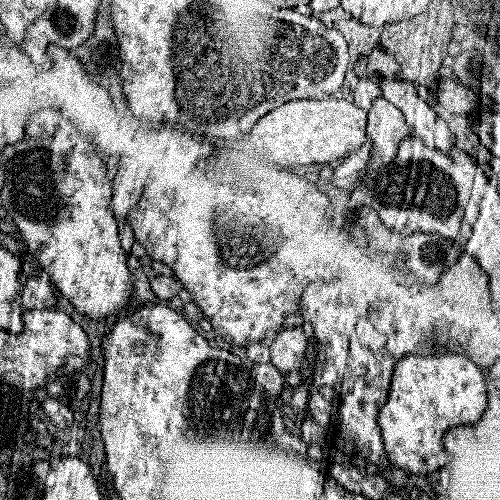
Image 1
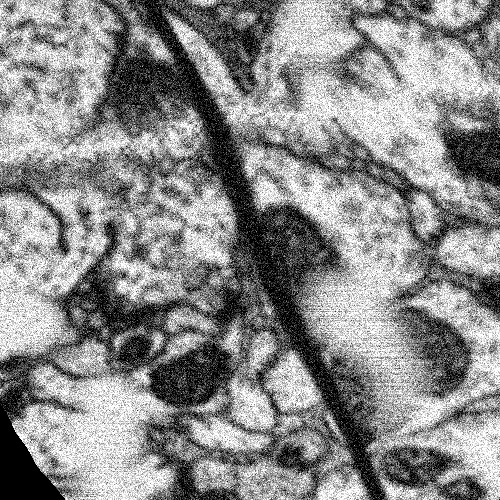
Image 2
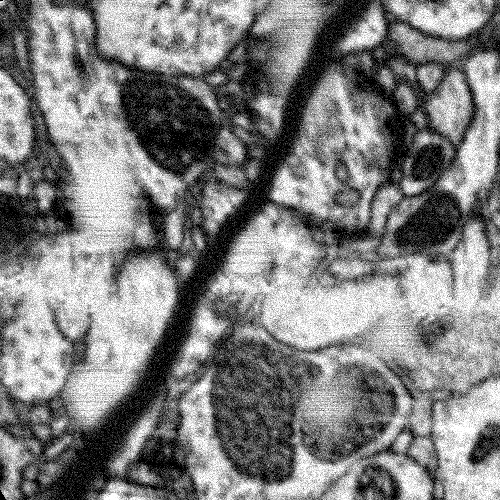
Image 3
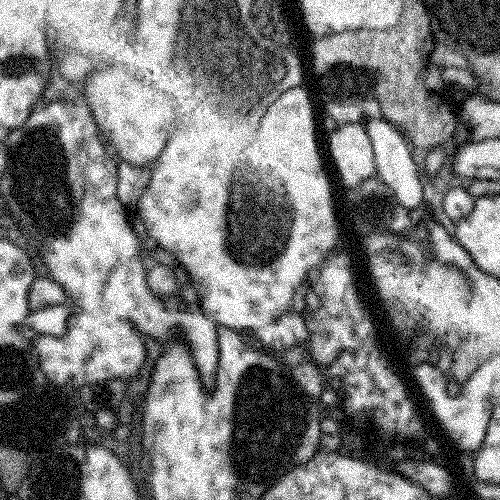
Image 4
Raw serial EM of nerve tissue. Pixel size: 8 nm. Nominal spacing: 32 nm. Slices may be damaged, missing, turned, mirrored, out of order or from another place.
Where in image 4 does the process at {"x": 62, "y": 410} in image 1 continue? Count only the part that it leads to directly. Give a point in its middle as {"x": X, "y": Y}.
{"x": 107, "y": 421}

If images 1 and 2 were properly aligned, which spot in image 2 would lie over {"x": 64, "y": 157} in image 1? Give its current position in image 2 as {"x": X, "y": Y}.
{"x": 499, "y": 203}

